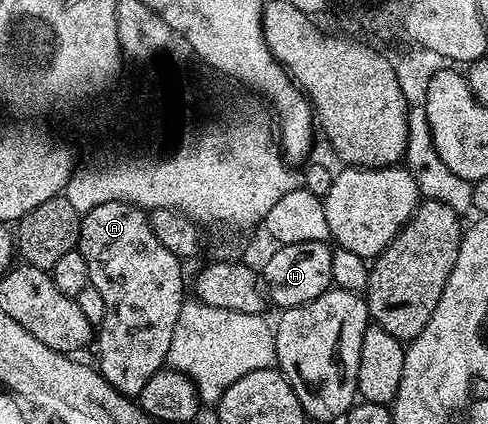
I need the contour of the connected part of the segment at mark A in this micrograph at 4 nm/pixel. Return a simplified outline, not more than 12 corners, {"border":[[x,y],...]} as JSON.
{"border":[[142,208],[84,212],[101,376],[140,396],[187,301]]}

